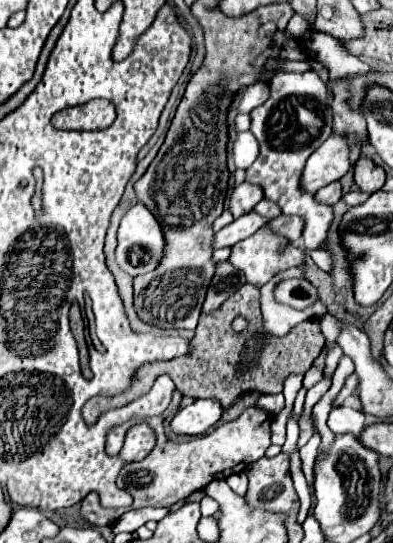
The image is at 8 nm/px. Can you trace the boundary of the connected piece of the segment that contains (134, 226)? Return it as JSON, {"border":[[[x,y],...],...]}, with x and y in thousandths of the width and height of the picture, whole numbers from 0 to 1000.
{"border":[[[349,374],[344,381],[333,381],[318,400],[308,403],[303,414],[303,451],[298,451],[298,484],[313,499],[323,499],[328,506],[349,510],[364,503],[389,499],[410,477],[415,477],[415,459],[420,459],[420,436],[415,436],[415,422],[405,414],[405,407],[389,400],[389,392],[364,378]]]}

